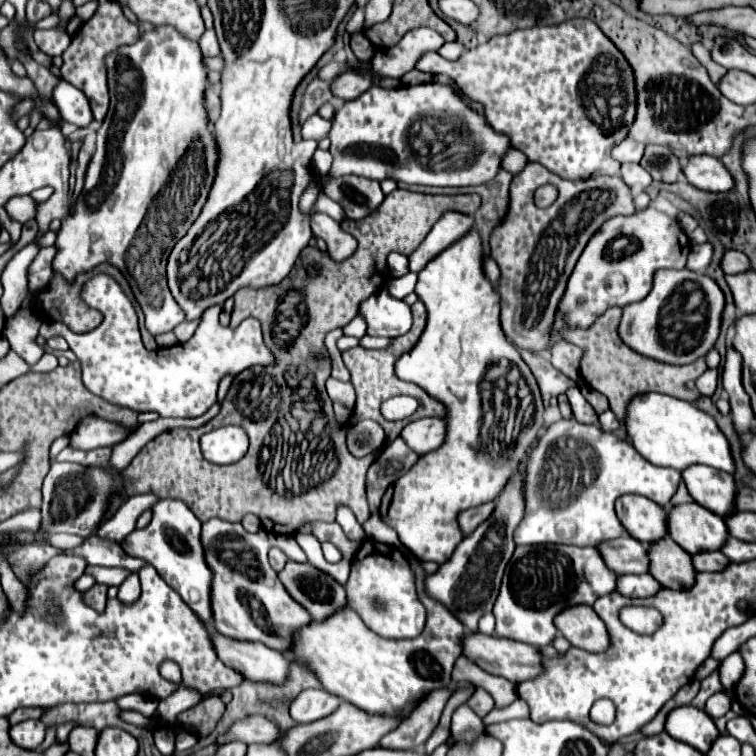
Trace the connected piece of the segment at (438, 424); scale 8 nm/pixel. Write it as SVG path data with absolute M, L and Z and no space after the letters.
M420 419L420 421L412 421L400 433L404 443L414 453L418 453L418 455L438 449L442 445L444 435L446 435L444 419Z

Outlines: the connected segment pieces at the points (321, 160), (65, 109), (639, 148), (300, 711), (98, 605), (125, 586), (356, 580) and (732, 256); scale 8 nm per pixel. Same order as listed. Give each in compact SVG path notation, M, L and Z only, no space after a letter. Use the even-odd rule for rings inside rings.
M316 149L314 157L312 157L312 167L314 167L314 171L324 177L324 175L328 175L330 165L332 165L332 155L330 155L330 151Z
M60 81L52 93L52 99L64 121L74 123L76 127L86 127L94 117L90 111L90 103L80 89L74 85Z
M624 139L622 143L618 143L614 149L612 149L612 157L620 163L638 163L642 159L642 153L644 153L644 145L642 143L636 143L636 141L630 141L630 139Z
M304 689L290 705L290 715L296 723L312 723L328 717L338 709L342 699L324 689Z
M94 585L92 589L88 589L84 593L84 599L96 611L104 611L104 607L106 607L106 591L108 591L106 585Z
M130 573L126 580L119 586L118 599L126 604L136 601L140 597L140 579L138 573Z
M374 539L362 541L356 557L352 559L350 579L346 583L346 599L350 607L362 617L362 621L382 637L414 639L424 629L426 609L416 595L414 571L410 569L406 555L392 545L384 545ZM376 601L384 605L384 609L380 611L382 615L372 615L376 613Z
M726 249L722 261L720 261L720 269L728 275L728 273L740 273L740 271L746 271L750 269L750 263L748 263L748 257L736 249Z

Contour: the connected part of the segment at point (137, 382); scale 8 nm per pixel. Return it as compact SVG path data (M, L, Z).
M96 275L92 277L84 289L82 289L82 299L98 309L104 315L104 321L100 323L100 327L96 327L90 333L82 333L76 335L72 333L66 325L62 323L48 323L44 321L40 327L40 335L44 339L50 337L64 337L72 349L72 353L76 355L76 359L82 365L82 383L84 387L102 397L104 401L118 405L118 407L126 407L132 409L136 413L144 413L144 411L156 411L160 417L200 417L208 411L208 407L212 407L216 403L216 391L218 391L218 383L224 375L238 375L244 369L250 369L254 365L274 365L274 353L266 347L264 339L262 339L262 331L260 331L260 321L258 319L244 319L236 329L224 327L220 325L219 314L222 312L222 306L214 305L202 315L202 321L196 329L196 333L186 341L186 343L178 343L174 347L166 347L166 349L156 349L156 351L148 351L142 345L140 339L140 331L138 331L138 317L134 315L134 307L130 303L130 299L124 295L124 291L120 289L120 285L108 277L108 275Z

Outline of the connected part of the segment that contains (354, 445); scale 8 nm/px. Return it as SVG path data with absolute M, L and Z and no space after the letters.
M362 421L348 427L348 449L356 457L378 453L384 443L384 429L376 421Z

